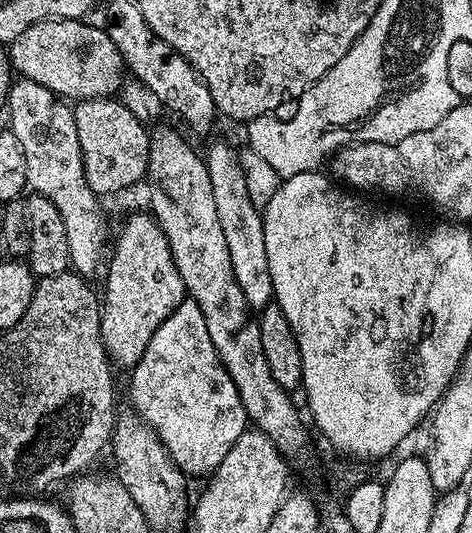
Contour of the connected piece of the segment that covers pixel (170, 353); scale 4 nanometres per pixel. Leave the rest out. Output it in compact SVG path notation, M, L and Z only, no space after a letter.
M182 300L174 313L156 330L156 334L152 334L148 350L144 350L140 362L134 365L129 376L133 411L158 435L179 472L187 477L205 477L213 473L220 462L224 462L228 450L236 446L236 438L248 430L244 402L240 402L240 394L236 394L236 386L232 378L228 378L228 370L224 370L216 354L216 346L212 346L212 338L208 338L204 314L200 314L200 306L196 306L194 300Z

